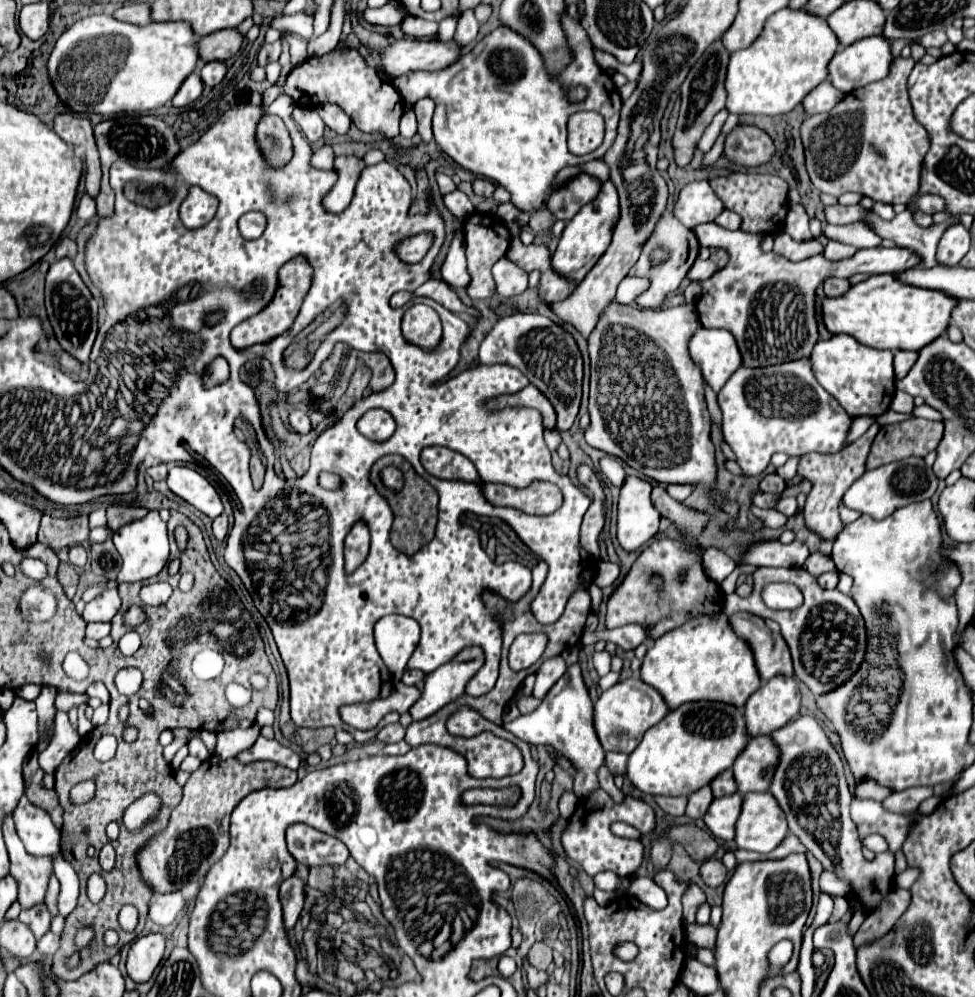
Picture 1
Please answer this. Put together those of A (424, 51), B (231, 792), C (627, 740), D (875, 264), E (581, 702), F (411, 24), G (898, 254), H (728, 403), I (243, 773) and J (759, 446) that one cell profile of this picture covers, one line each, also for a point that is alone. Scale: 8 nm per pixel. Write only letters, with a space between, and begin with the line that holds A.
A
B I
C
D G
E
F
H J

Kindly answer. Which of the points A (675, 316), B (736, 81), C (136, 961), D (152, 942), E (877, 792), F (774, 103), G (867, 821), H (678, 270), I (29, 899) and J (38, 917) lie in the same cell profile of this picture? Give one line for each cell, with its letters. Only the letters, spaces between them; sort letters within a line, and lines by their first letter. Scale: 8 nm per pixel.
A
B F
C D
E
G
H
I
J

